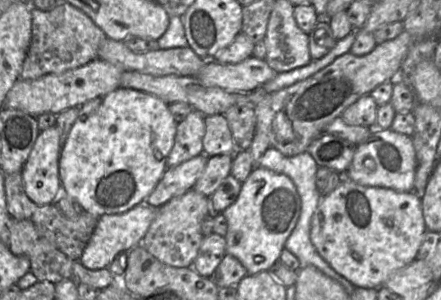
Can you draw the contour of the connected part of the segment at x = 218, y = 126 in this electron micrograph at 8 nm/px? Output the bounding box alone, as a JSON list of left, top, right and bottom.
[204,114,237,157]

